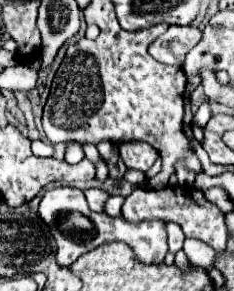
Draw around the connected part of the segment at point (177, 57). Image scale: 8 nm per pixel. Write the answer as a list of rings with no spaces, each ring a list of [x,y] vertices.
[[[170,26],[160,38],[150,44],[150,54],[164,64],[182,66],[186,54],[200,42],[202,30],[194,26]]]

